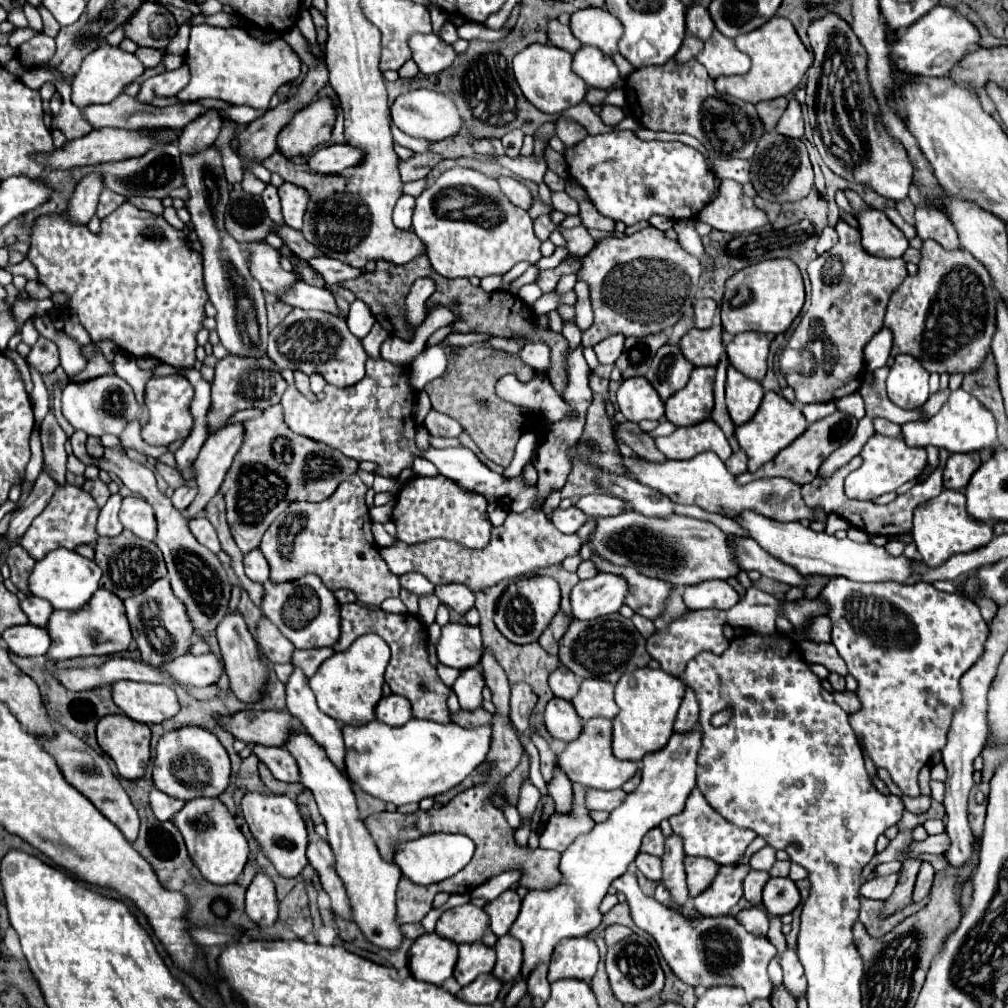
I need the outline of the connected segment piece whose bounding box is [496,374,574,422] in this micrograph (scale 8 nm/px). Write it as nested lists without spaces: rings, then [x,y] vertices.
[[[506,374],[496,384],[496,392],[512,404],[526,406],[538,414],[544,414],[550,422],[560,422],[574,416],[574,410],[562,400],[562,396],[558,396],[548,378],[542,378],[540,374],[536,374],[528,384],[522,384],[516,374]]]

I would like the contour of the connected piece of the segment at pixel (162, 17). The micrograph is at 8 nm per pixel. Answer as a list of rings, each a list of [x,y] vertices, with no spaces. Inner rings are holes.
[[[144,2],[142,8],[124,24],[124,36],[138,46],[150,46],[156,50],[166,50],[170,40],[176,36],[178,24],[174,16],[162,6]]]

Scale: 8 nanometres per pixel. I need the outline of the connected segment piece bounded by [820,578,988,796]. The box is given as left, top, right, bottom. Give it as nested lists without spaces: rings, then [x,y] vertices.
[[[832,578],[820,596],[832,606],[832,612],[828,614],[834,624],[832,644],[846,662],[848,672],[858,680],[856,694],[862,702],[862,710],[850,714],[850,724],[854,732],[864,738],[864,748],[876,768],[886,768],[904,794],[918,796],[918,772],[934,752],[940,752],[946,746],[946,734],[962,698],[960,678],[982,654],[988,638],[988,624],[982,620],[980,608],[966,596],[940,592],[932,584],[864,584]]]

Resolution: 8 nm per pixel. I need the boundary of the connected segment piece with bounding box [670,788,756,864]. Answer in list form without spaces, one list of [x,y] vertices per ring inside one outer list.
[[[694,788],[694,792],[690,794],[684,812],[670,818],[670,826],[678,836],[682,836],[684,852],[688,856],[704,856],[718,864],[736,864],[744,856],[748,844],[756,838],[754,832],[738,828],[726,818],[718,816],[718,812],[714,812],[714,808],[710,808],[710,804],[706,804],[706,800],[700,796],[698,788]]]

